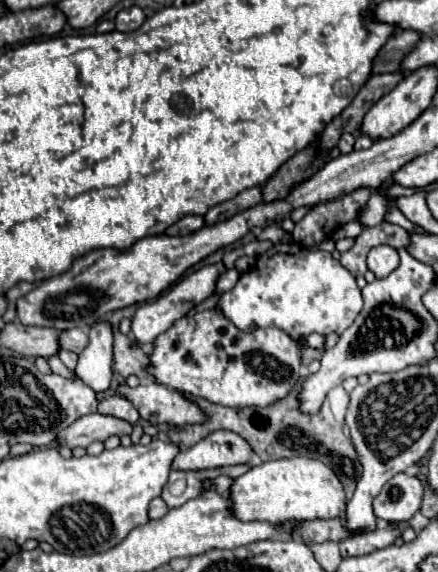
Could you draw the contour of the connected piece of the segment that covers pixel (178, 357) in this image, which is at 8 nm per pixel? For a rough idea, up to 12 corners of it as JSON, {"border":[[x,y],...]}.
{"border":[[219,310],[153,342],[163,386],[265,406],[303,376],[279,328],[241,332]]}

